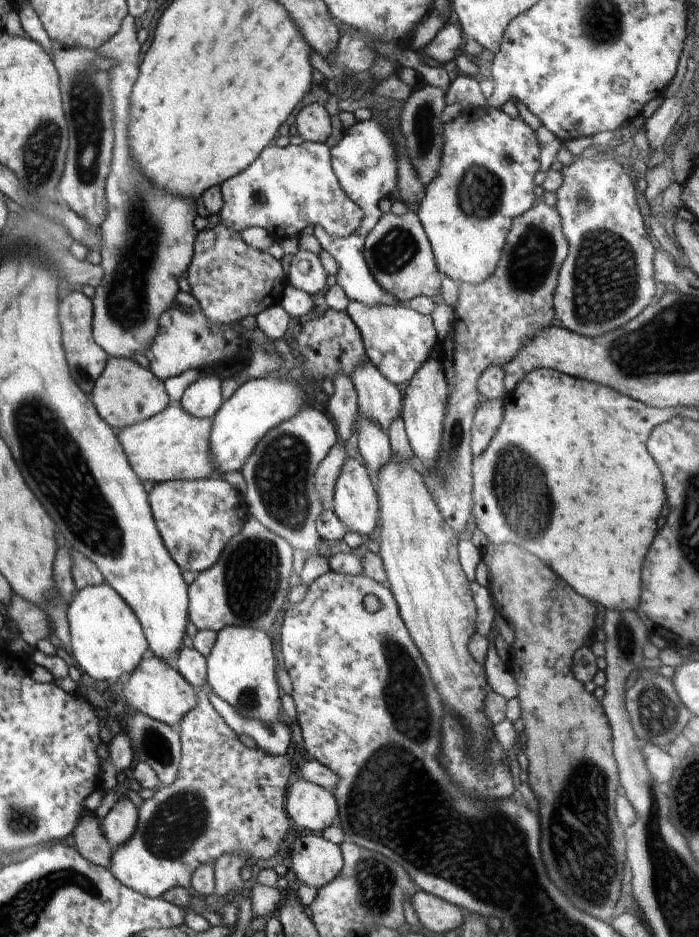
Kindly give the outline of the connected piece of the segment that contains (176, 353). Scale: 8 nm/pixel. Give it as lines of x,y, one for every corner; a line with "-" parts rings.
179,291
176,294
176,303
168,308
159,319
159,330
151,348
147,349
147,362
150,370
160,381
178,377
191,369
205,372
232,367
246,367
251,362
256,344
264,352
272,357
286,350
284,344
277,344
269,340
269,337
258,326
254,329
243,328
239,322
228,325
212,325
201,313
201,307
191,293

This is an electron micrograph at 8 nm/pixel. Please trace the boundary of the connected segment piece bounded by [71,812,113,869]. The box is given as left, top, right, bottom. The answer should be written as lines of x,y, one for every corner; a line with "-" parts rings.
87,813
84,820
75,829
71,843
79,854
95,866
110,869
113,847
102,834
101,826
95,813

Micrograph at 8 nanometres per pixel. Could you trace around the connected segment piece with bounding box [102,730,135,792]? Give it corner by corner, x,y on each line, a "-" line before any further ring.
117,730
116,736
113,738
113,744
111,742
108,749
110,758
105,763
109,764
109,776
103,777
104,789
102,789
102,792
107,792
111,789
121,789
114,781
116,773
126,771
135,757
135,748
133,747
131,737
126,731
121,732

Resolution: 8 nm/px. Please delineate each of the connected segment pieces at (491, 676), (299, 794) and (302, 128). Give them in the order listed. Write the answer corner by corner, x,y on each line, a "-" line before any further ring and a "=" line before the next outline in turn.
491,632
491,642
487,653
487,659
484,664
486,683
490,689
500,694
506,700
511,700
518,696
518,683
514,677
506,670
506,663
503,663
494,646
495,635
=
302,778
287,792
285,814
288,820
293,820
298,827
310,832
323,832
325,828
338,823
337,805
331,792
=
320,104
306,106
296,118
298,133
304,141
312,143
326,143
331,135
331,118

